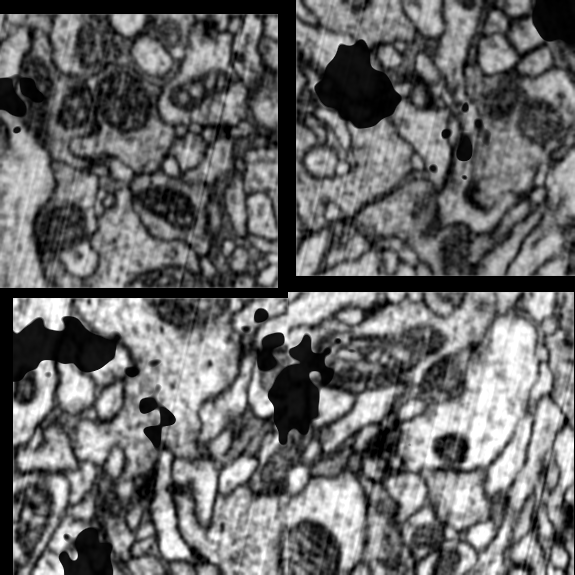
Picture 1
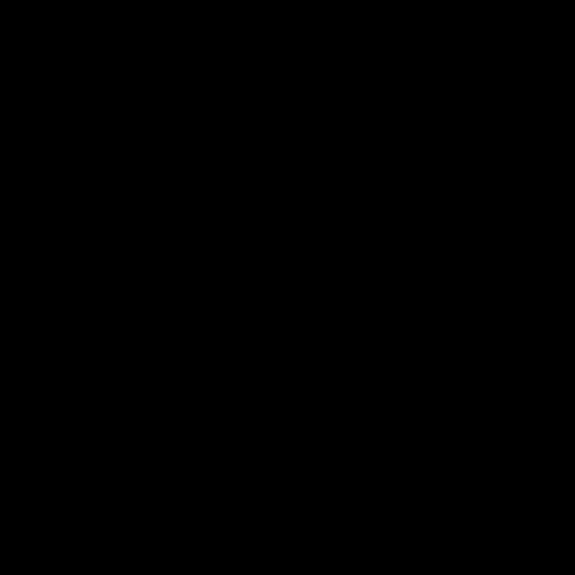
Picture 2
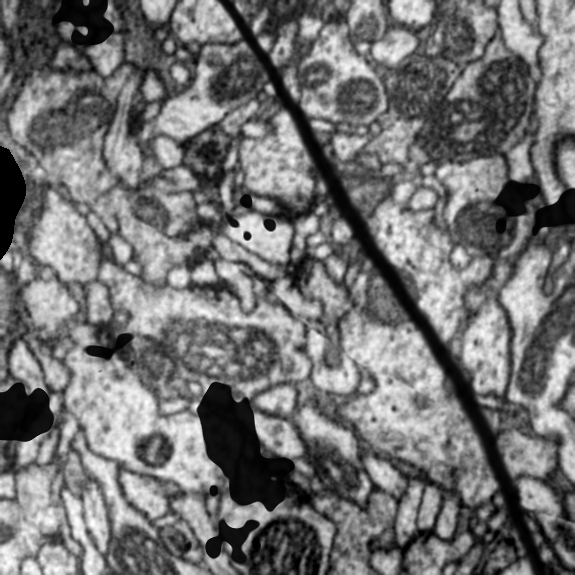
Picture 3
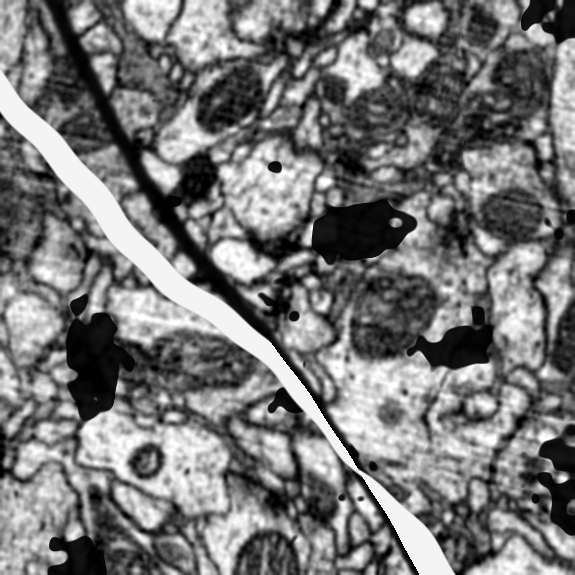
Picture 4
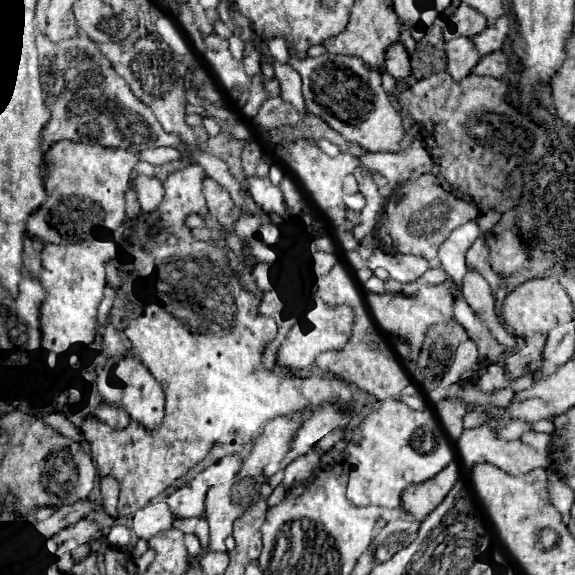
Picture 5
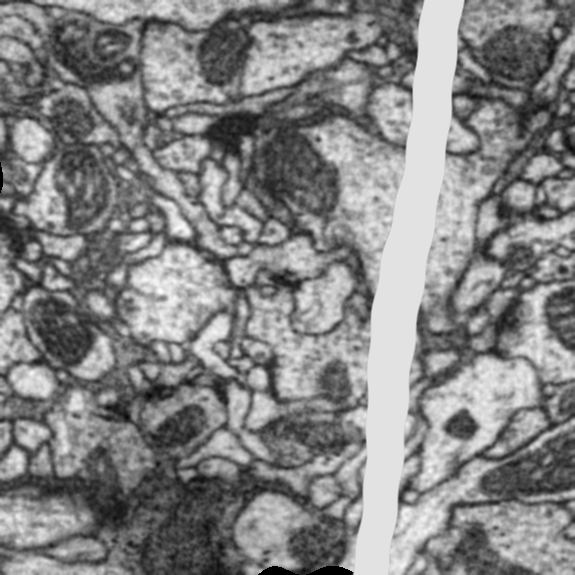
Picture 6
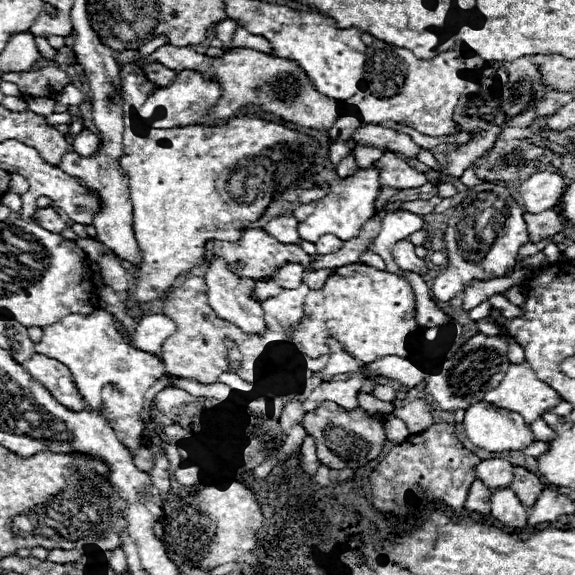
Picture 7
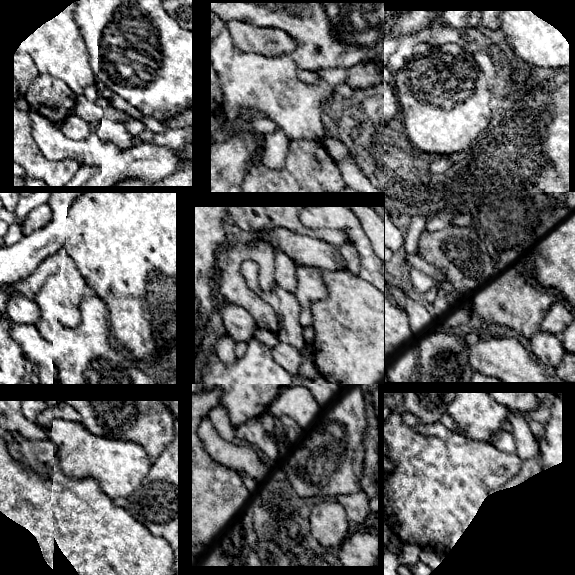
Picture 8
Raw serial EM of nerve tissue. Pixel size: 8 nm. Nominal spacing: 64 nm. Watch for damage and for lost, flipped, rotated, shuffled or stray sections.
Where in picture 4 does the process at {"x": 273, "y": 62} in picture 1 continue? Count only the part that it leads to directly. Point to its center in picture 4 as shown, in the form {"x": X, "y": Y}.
{"x": 224, "y": 98}

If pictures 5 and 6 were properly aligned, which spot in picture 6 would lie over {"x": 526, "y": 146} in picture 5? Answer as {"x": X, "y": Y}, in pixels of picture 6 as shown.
{"x": 116, "y": 513}

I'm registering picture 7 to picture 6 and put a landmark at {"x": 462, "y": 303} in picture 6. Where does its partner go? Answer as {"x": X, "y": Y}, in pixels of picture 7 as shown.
{"x": 135, "y": 271}

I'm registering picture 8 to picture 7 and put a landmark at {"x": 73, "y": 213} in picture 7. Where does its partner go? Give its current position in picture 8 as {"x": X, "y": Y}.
{"x": 127, "y": 131}

